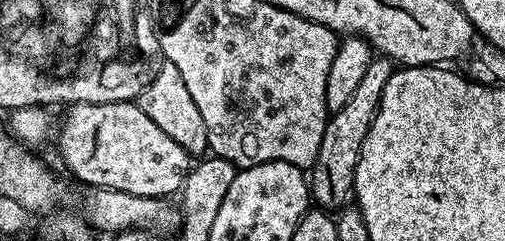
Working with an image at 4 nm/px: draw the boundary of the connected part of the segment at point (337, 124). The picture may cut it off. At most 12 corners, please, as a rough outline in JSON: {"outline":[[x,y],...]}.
{"outline":[[375,58],[330,113],[309,169],[309,196],[328,214],[355,191],[359,151],[393,64]]}

